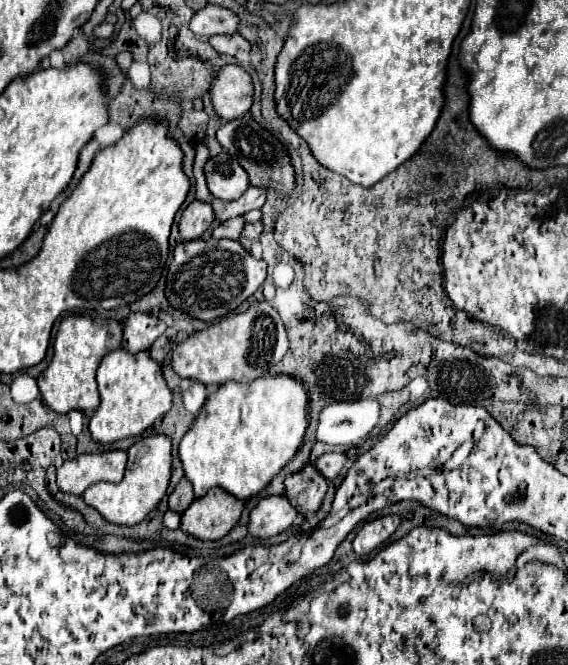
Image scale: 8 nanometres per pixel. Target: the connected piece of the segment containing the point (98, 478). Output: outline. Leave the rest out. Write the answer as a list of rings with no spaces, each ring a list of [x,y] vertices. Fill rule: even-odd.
[[[123,450],[99,452],[99,454],[79,454],[73,460],[65,460],[57,468],[57,484],[63,492],[83,494],[87,486],[97,482],[121,482],[127,464],[127,454]]]

